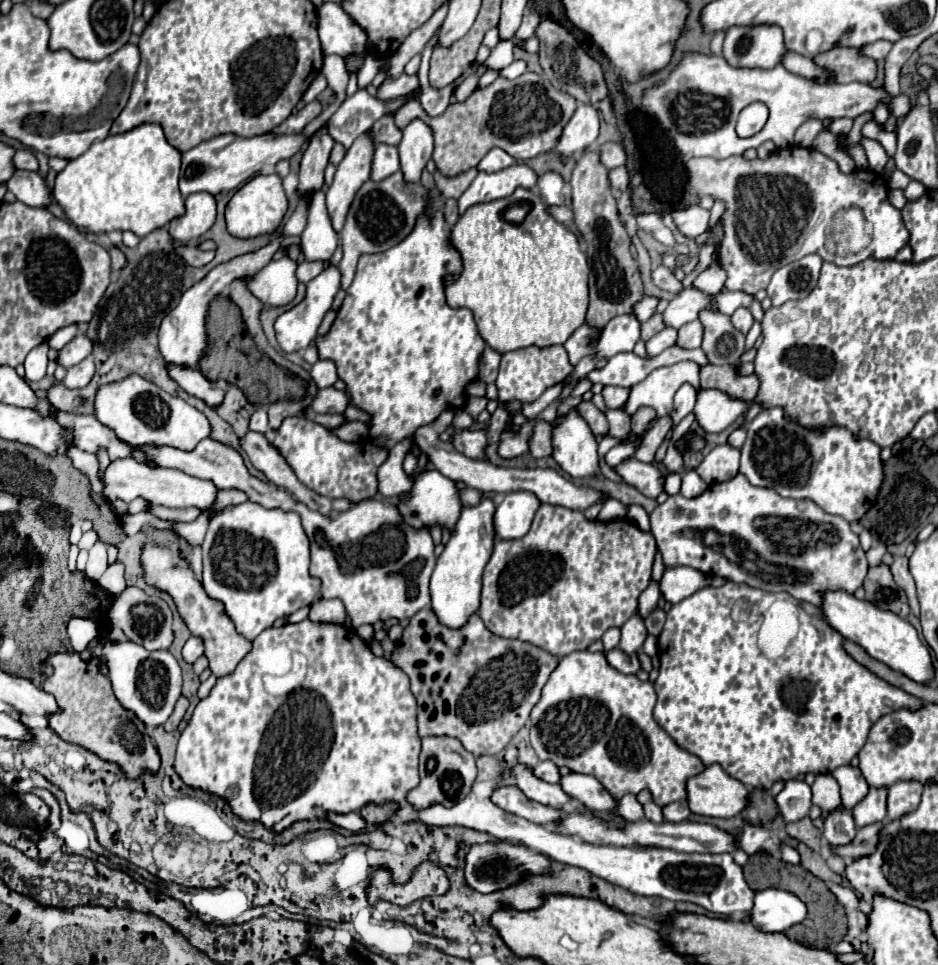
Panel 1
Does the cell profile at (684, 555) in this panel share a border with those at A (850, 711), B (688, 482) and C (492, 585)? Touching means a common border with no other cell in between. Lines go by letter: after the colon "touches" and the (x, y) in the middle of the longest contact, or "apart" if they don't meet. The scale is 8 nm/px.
A: touches (761, 589)
B: touches (695, 496)
C: touches (654, 538)

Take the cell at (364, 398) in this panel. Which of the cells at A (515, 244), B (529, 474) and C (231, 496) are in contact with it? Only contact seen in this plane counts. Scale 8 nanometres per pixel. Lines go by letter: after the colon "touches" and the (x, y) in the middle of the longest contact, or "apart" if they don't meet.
A: touches (455, 278)
B: touches (431, 422)
C: apart

